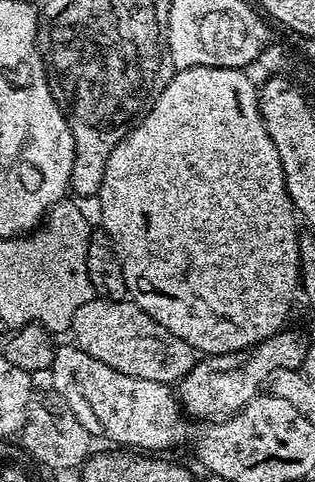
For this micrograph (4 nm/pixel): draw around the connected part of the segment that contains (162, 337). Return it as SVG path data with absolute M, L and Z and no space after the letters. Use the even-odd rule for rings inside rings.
M92 298L77 310L71 320L69 329L74 343L85 354L97 358L97 362L105 362L105 366L113 366L113 370L121 370L121 374L129 374L133 378L145 378L149 382L161 382L172 386L193 370L197 353L185 338L177 338L161 322L149 318L145 310L125 300L101 300Z

